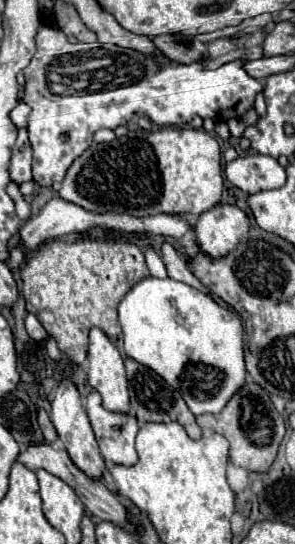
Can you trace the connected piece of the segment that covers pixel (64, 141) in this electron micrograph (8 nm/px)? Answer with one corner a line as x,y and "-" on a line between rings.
41,24
37,32
37,52
31,64
25,68
25,96
23,102
31,106
29,114
29,142
33,148
33,180
39,186
51,186
53,182
61,182
71,162
81,156
87,146
93,142
93,132
99,128
117,128
125,126
133,114
145,114
157,126
183,126
193,120
193,116
225,120
241,118
249,108
253,108
255,96
263,90
263,84
251,78
245,68
245,60
233,60
229,64
219,66
217,70
203,70
205,64
201,60
193,64
177,64
155,52
151,56
143,56
141,52
133,52
131,48
117,48
117,54
109,52
103,44
73,44
67,36
55,28

